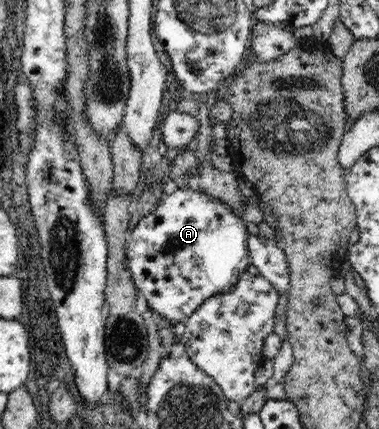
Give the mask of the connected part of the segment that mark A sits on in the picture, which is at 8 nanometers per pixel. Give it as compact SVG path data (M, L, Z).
M177 188L170 195L162 195L157 204L156 209L144 216L127 238L126 265L137 293L144 295L147 307L175 326L185 323L208 297L234 289L234 285L246 276L246 268L251 265L247 244L249 231L244 220L234 214L228 204L212 198L200 188Z

